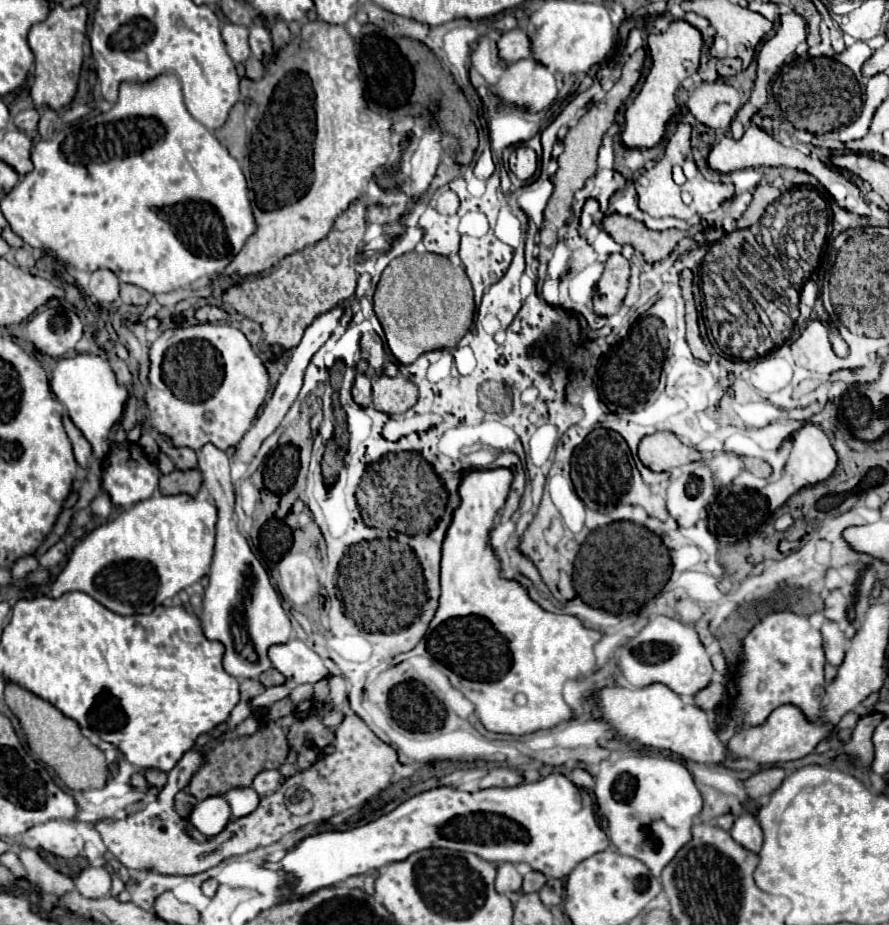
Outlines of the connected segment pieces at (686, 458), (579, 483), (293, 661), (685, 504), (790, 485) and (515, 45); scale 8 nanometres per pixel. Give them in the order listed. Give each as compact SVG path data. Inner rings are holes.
M661 431L641 439L637 451L641 463L651 471L671 471L677 465L697 459L697 451L685 447L675 435Z
M609 429L591 431L585 437L585 441L575 449L573 459L571 459L571 479L573 479L573 487L579 499L589 509L599 511L599 513L609 513L613 507L621 505L625 499L629 505L643 505L643 507L651 499L651 493L635 467L635 461L627 443L623 441L619 433L609 431ZM625 489L629 491L627 495L625 495Z
M289 639L287 643L273 645L269 649L269 659L273 667L295 685L317 683L329 675L323 659L301 639Z
M703 463L681 467L681 475L667 489L667 511L679 527L693 527L705 513L705 507L715 499L713 473Z
M805 423L799 431L793 433L793 449L791 449L791 455L787 459L781 479L763 489L763 499L767 499L767 507L771 507L771 511L775 511L801 487L825 481L835 471L835 465L837 465L837 453L831 447L829 437L823 433L823 429L819 425Z
M513 29L499 39L499 57L505 63L515 63L519 59L531 57L531 39L523 29Z

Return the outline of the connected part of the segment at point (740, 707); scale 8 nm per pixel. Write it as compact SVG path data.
M791 611L771 612L747 633L743 651L741 675L737 679L739 697L733 711L733 715L741 719L739 727L763 723L763 719L767 719L775 707L785 703L801 707L807 719L815 719L815 715L819 715L821 701L813 693L817 687L825 687L825 653L821 645L821 633L809 625L807 617L795 615Z

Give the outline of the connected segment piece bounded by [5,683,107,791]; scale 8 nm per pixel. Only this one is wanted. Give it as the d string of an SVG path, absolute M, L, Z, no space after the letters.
M7 683L5 685L5 703L17 715L33 753L41 761L51 765L69 789L87 791L87 789L95 789L95 787L105 785L105 781L107 781L105 755L85 735L81 735L81 729L73 719L65 717L49 701L33 695L29 689L25 689L17 683Z

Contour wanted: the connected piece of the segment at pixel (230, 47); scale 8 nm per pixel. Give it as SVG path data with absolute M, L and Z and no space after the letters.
M225 23L221 29L223 41L227 45L227 53L235 63L245 63L251 55L249 47L249 29L237 23Z

